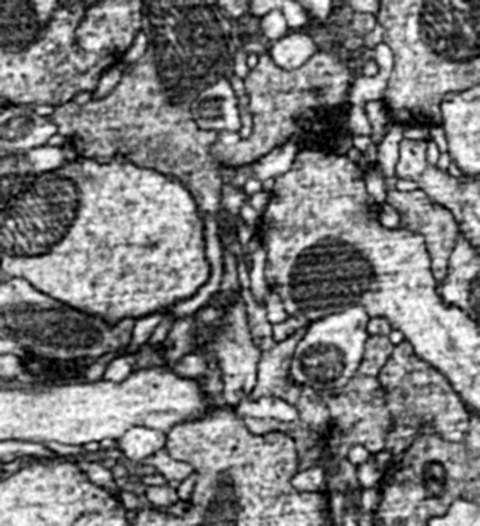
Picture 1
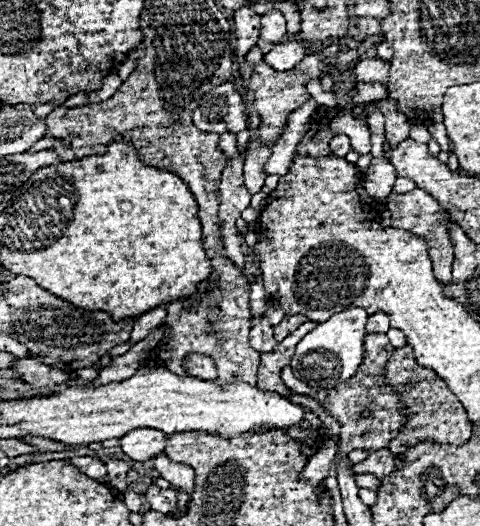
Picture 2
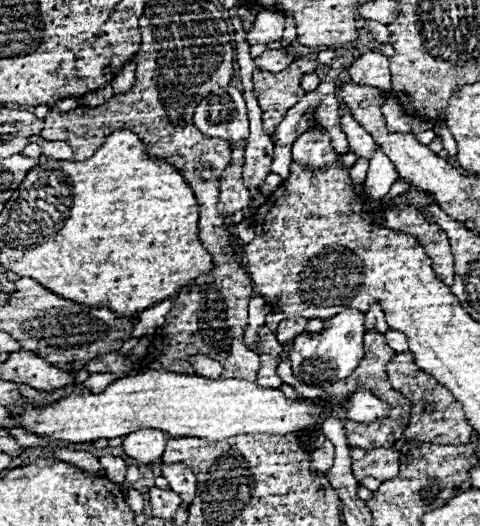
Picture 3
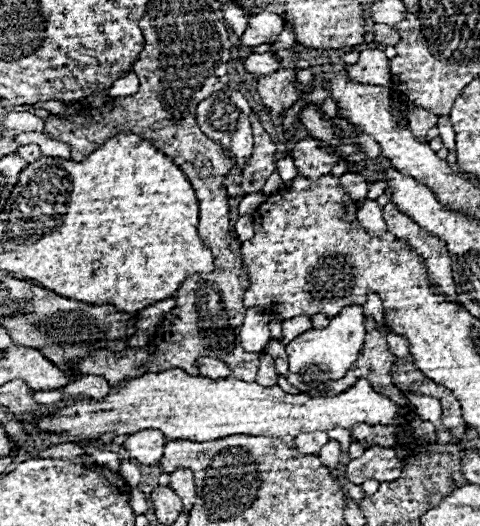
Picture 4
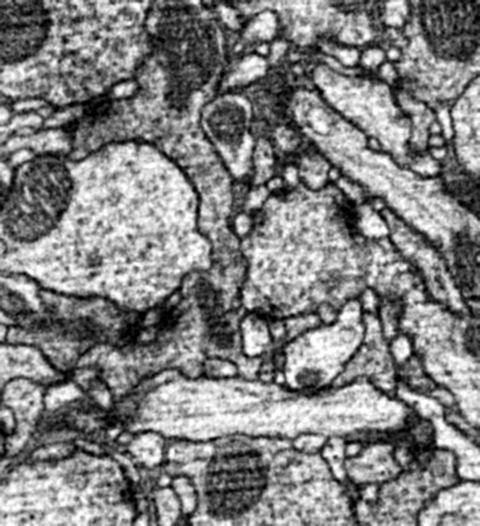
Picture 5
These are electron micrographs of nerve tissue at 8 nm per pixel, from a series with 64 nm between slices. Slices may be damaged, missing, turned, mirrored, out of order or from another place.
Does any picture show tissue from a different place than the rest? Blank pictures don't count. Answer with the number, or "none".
none

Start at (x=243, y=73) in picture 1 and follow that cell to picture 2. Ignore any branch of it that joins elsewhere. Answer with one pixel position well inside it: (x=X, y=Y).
(x=248, y=24)

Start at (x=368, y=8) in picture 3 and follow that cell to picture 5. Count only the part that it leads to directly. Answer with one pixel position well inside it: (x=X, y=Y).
(x=396, y=12)

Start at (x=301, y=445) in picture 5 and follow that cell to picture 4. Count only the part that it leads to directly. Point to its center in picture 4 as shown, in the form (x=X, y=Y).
(x=311, y=444)

